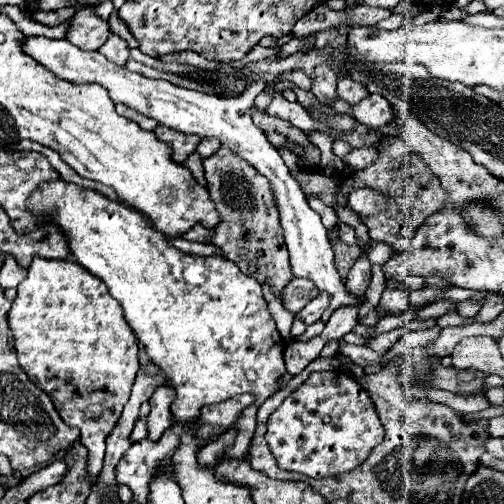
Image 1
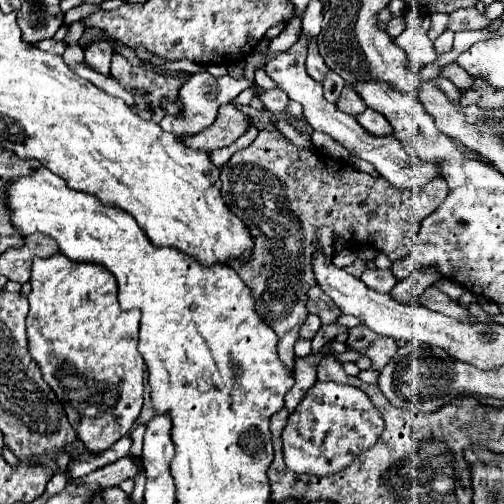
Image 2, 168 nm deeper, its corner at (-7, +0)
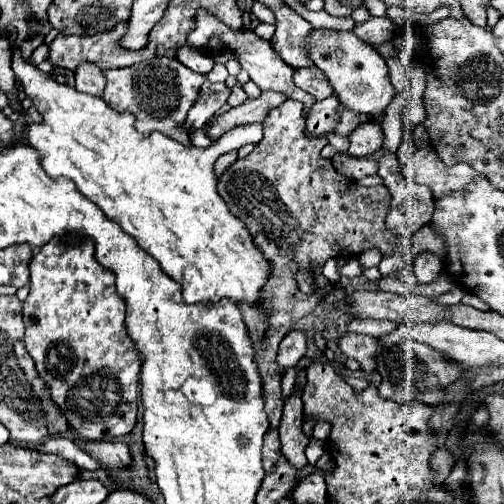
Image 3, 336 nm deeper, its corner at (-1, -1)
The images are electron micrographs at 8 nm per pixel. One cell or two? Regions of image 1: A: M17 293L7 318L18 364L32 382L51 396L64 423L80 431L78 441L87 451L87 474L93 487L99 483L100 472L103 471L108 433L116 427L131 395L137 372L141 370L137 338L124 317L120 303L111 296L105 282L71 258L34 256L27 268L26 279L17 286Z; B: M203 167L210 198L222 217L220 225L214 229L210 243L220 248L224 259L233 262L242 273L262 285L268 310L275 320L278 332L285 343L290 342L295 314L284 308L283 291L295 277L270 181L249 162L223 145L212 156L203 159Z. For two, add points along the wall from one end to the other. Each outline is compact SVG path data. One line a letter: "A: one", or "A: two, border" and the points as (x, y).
A: one
B: two, border (262, 285), (267, 282), (271, 291), (282, 301)

